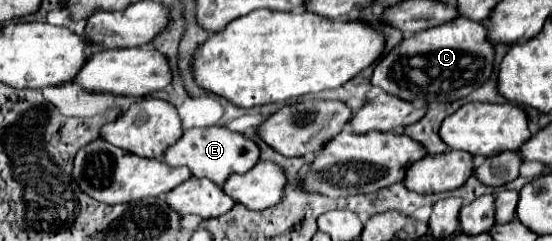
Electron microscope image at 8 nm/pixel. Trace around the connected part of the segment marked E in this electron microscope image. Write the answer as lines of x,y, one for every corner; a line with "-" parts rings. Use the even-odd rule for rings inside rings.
223,126
209,128
193,128
187,130
167,152
163,154
163,162
169,166
187,166
195,178
209,178
213,184
223,186
231,174
243,174
253,168
259,160
259,148
247,140
243,134
231,132

